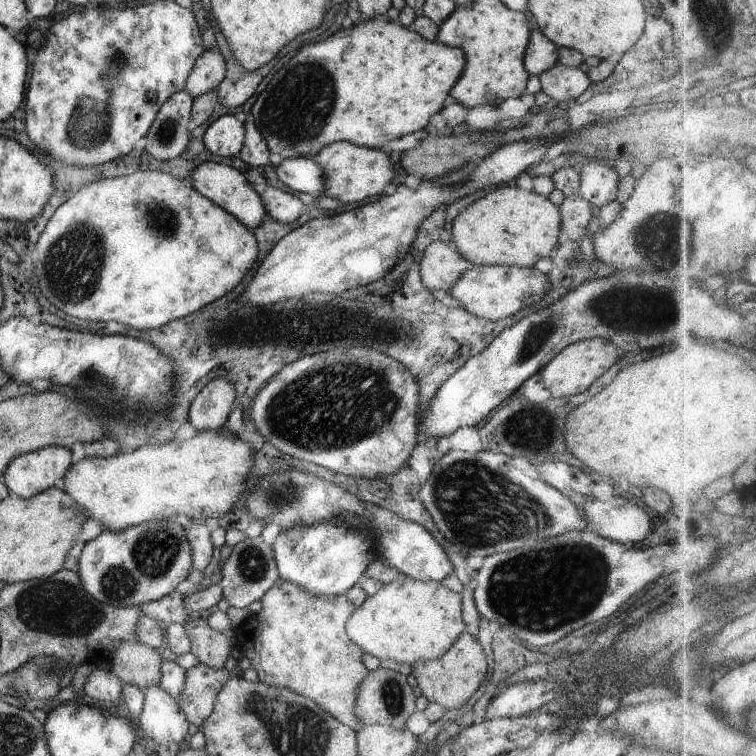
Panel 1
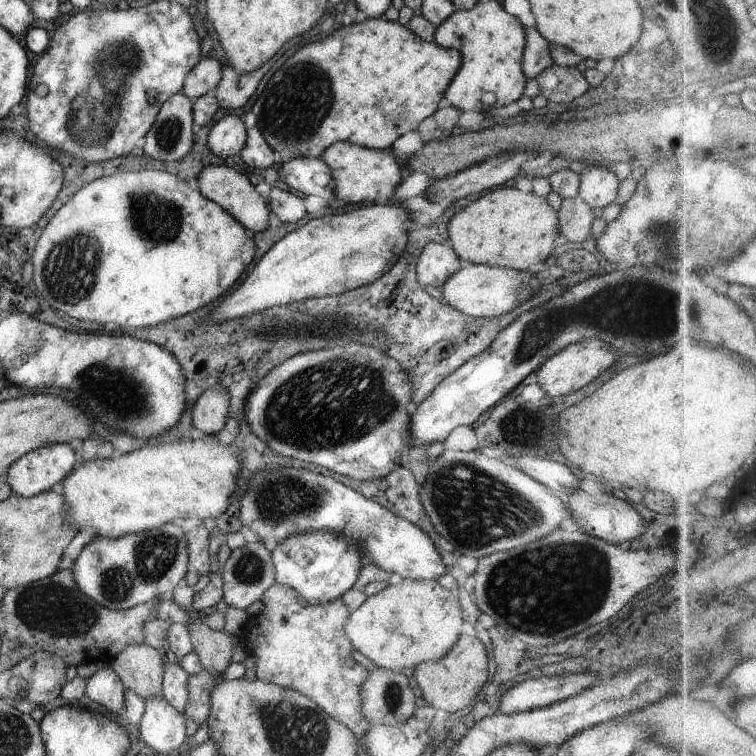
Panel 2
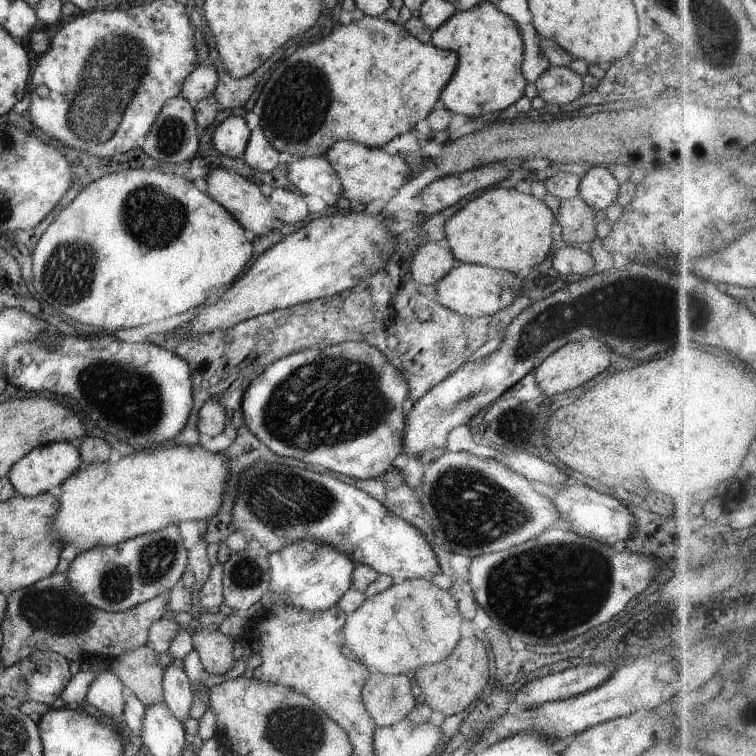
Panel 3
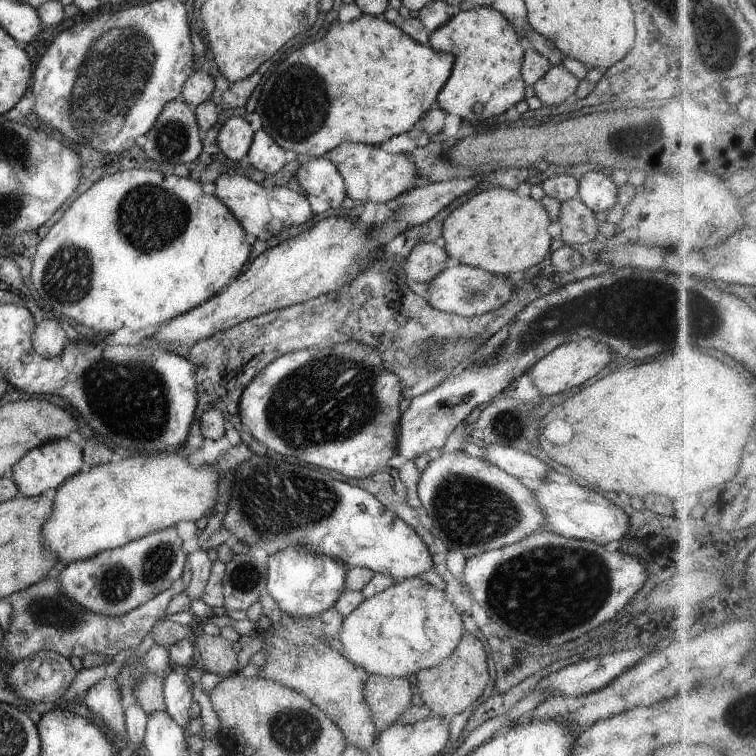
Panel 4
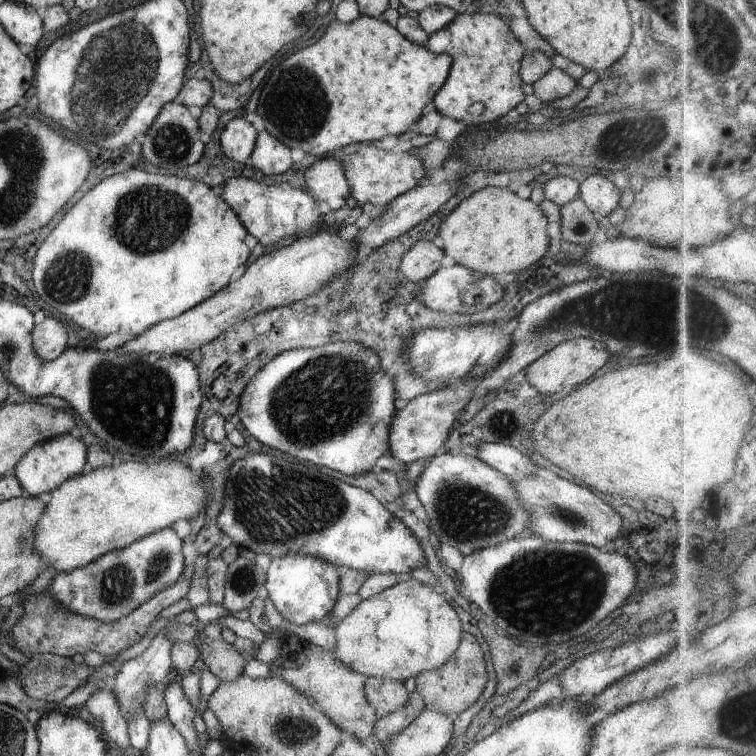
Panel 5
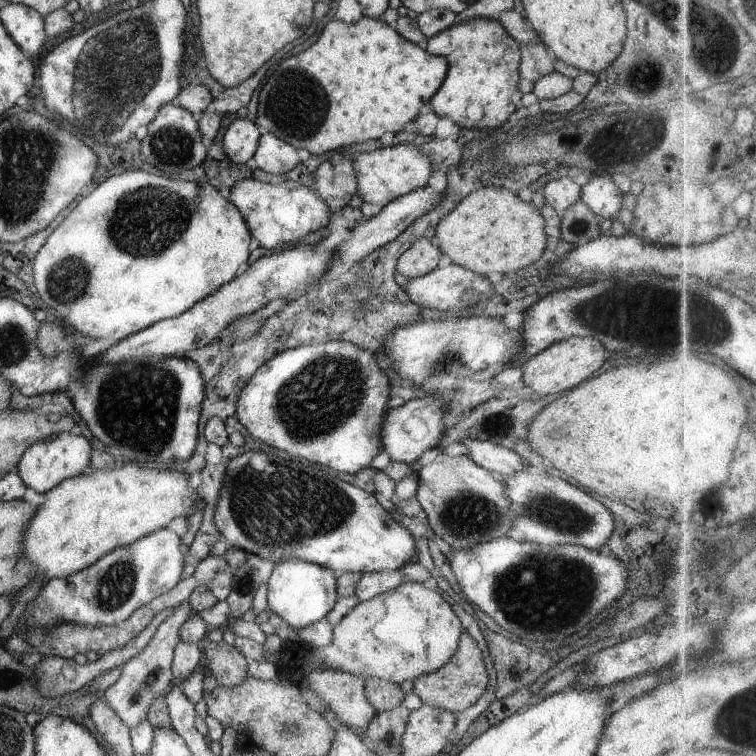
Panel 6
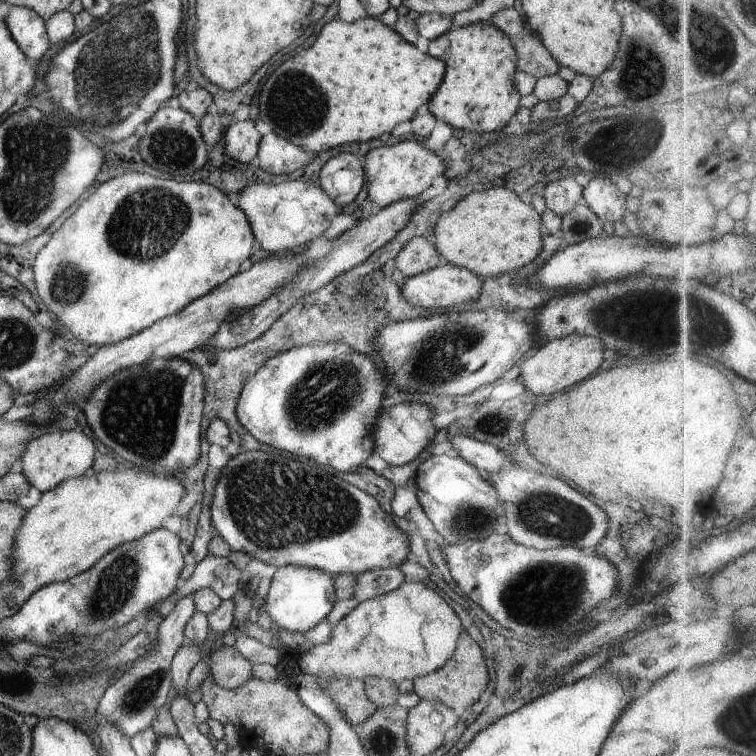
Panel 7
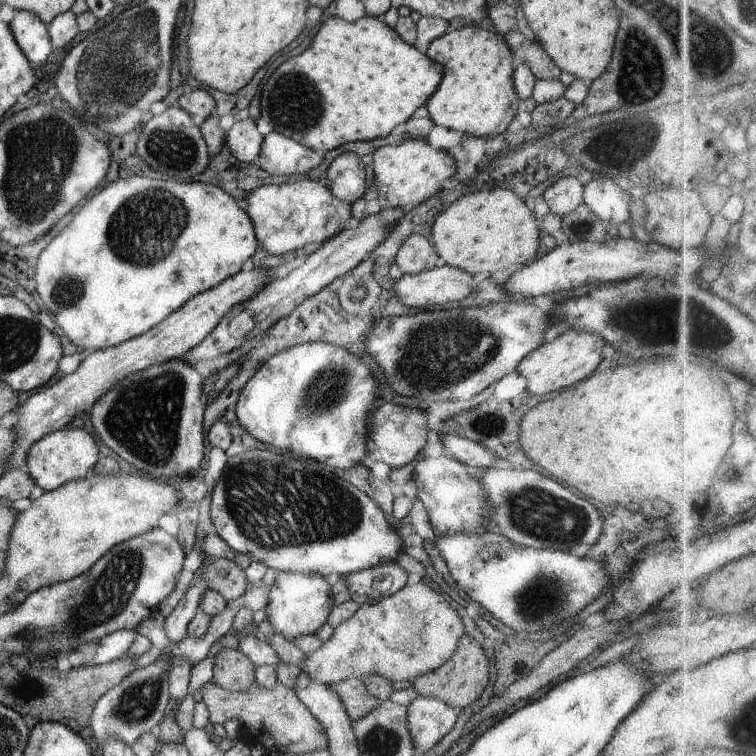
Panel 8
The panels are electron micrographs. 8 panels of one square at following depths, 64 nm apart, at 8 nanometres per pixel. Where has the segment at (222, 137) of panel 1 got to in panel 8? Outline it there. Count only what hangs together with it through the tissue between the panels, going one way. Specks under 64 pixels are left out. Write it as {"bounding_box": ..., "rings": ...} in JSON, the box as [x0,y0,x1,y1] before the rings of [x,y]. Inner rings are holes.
{"bounding_box":[225,116,264,163],"rings":[[[238,116],[230,130],[225,132],[225,145],[243,163],[252,163],[260,154],[264,135],[256,127],[256,122],[250,116]]]}

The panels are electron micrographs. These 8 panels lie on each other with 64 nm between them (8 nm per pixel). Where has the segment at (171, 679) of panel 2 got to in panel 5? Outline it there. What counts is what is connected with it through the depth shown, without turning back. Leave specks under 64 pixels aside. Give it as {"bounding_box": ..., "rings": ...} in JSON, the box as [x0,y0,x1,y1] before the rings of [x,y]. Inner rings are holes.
{"bounding_box":[164,674,200,754],"rings":[[[173,674],[172,680],[166,685],[164,690],[165,703],[167,706],[167,718],[176,726],[176,730],[184,736],[191,754],[200,754],[200,742],[198,733],[194,730],[192,720],[197,715],[190,701],[184,694],[184,689],[180,683],[182,674]]]}

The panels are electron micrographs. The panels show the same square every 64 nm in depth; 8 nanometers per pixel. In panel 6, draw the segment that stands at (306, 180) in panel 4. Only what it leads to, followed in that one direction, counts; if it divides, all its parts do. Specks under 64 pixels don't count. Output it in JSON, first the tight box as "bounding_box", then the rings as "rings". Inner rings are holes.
{"bounding_box":[311,151,359,212],"rings":[[[339,151],[320,164],[317,170],[312,172],[312,177],[311,188],[333,212],[338,212],[348,205],[359,188],[352,158]]]}

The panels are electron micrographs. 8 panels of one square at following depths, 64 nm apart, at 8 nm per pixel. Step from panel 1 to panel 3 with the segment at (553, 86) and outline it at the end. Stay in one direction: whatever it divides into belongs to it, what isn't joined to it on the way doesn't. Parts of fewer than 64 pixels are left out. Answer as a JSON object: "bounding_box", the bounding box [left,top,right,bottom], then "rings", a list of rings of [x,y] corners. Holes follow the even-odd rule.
{"bounding_box":[535,66,584,105],"rings":[[[550,66],[535,80],[538,96],[546,105],[565,105],[584,93],[583,76],[570,67]]]}

